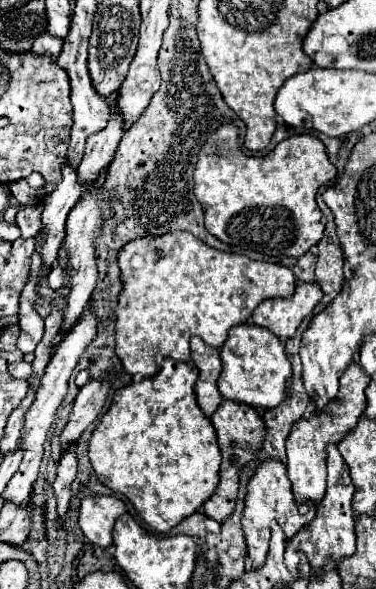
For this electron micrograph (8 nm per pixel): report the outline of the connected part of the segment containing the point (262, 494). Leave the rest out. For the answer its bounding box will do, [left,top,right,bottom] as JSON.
[243,459,315,569]

